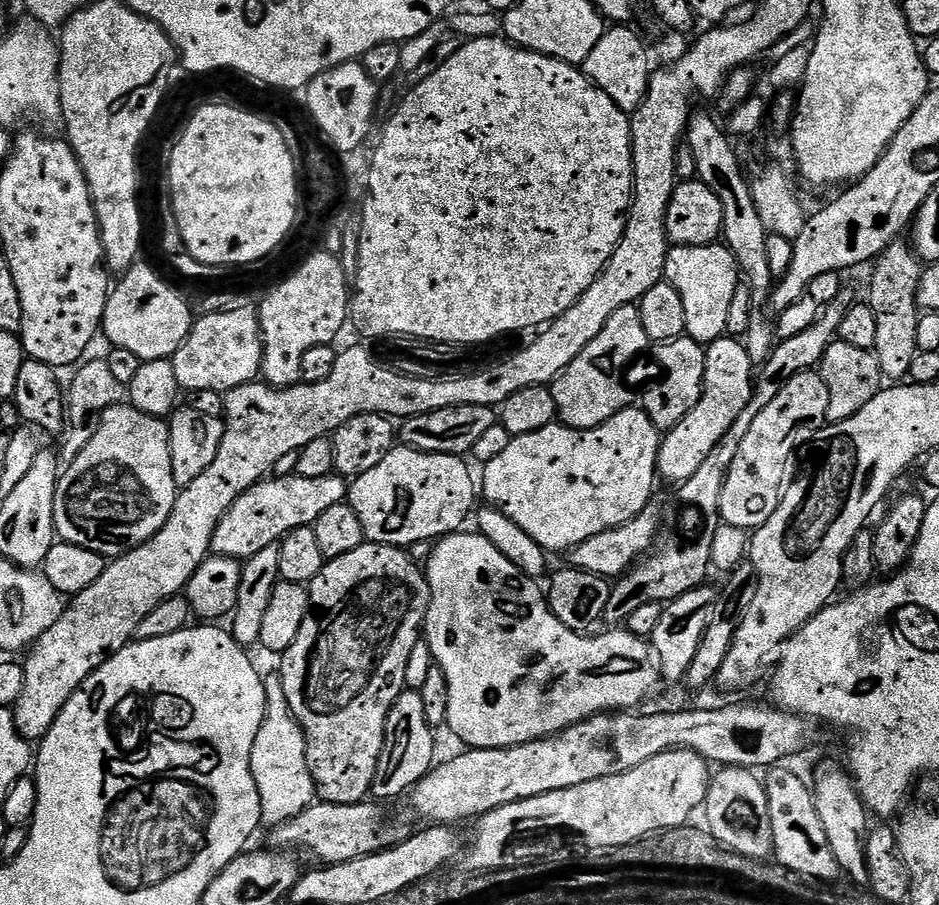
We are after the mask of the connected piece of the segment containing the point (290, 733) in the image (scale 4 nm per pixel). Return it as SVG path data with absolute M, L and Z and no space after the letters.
M272 670L272 673L264 676L264 689L266 690L266 714L261 726L262 734L254 738L250 766L254 774L254 782L258 786L258 798L262 802L262 821L265 825L279 826L292 820L298 814L302 814L305 808L311 808L317 799L317 794L306 758L304 731L290 710L290 702L286 702L286 690L282 690L282 678L279 671Z

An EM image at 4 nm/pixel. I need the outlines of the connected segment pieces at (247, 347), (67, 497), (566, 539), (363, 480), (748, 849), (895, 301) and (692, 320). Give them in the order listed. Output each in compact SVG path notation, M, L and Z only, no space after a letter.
M255 307L201 315L190 334L180 344L180 349L170 357L174 378L185 393L202 390L221 394L243 384L251 384L260 376L260 363L264 357L264 344L260 340L260 313Z
M131 402L115 404L105 408L94 438L59 477L55 535L65 544L86 546L105 558L125 556L163 530L177 495L167 423L159 416L142 414Z
M639 406L623 408L597 428L570 428L557 422L542 430L534 430L534 434L512 437L503 454L483 465L482 496L488 499L485 501L491 507L506 514L510 522L518 522L518 526L522 526L522 530L526 530L545 552L564 554L586 542L586 538L594 538L594 534L630 522L651 505L648 503L652 500L652 491L658 485L656 463L661 439L661 429L650 422Z
M393 446L366 474L355 477L348 489L346 503L358 514L358 522L362 522L365 541L374 544L392 544L395 548L407 549L414 543L424 541L435 542L442 536L450 536L461 531L464 524L469 523L474 509L477 507L478 484L472 481L472 472L468 469L469 461L464 456L451 456L437 452L419 452L413 448Z
M721 767L709 779L704 815L708 831L727 850L752 859L769 859L775 848L763 781L751 769Z
M897 242L891 244L881 256L876 257L871 265L872 281L868 284L866 302L874 310L874 334L872 335L872 348L876 362L880 367L881 377L888 382L900 382L907 377L910 362L914 362L918 351L918 322L921 313L916 303L916 291L920 285L922 261L907 243Z
M717 242L706 246L669 247L664 280L678 290L682 298L682 310L686 310L685 333L691 340L705 346L727 333L726 317L730 315L730 301L734 290L741 287L740 267L727 244Z

